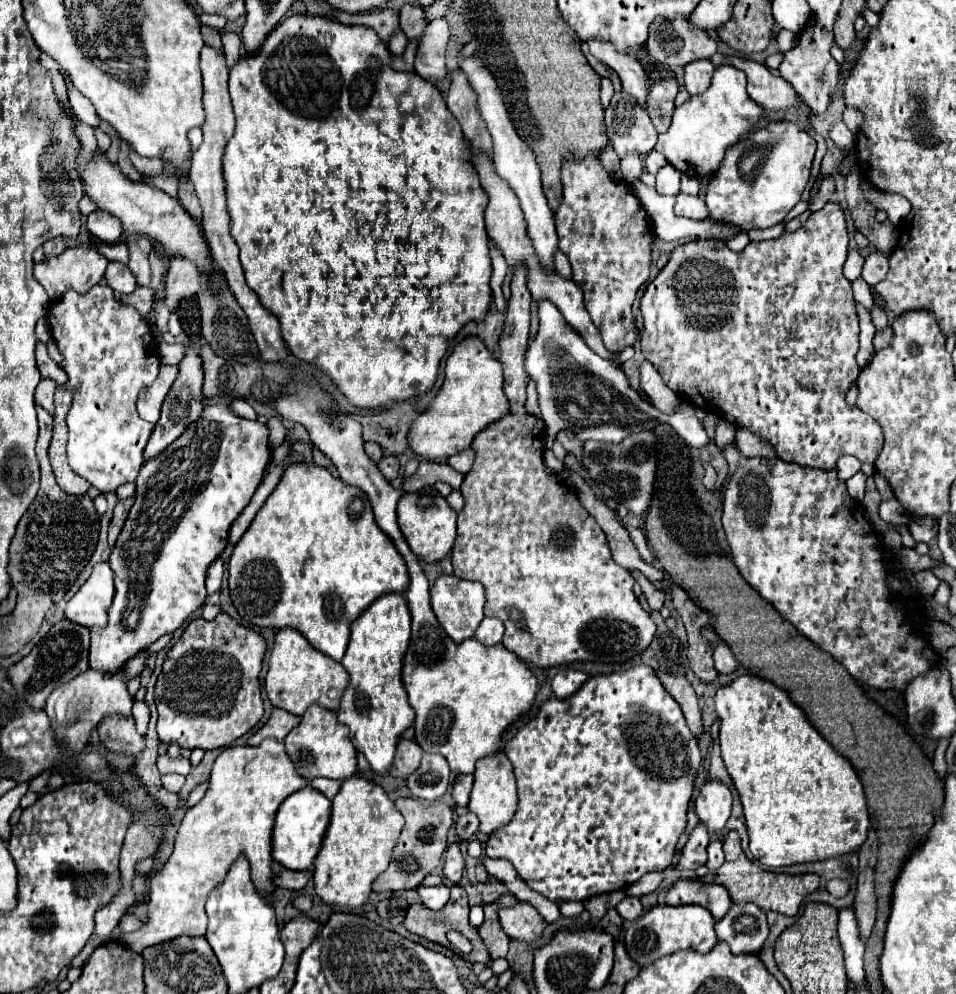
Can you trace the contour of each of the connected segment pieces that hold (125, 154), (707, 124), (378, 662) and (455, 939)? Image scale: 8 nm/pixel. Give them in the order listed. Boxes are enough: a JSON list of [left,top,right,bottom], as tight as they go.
[[118,137,143,181],[656,64,762,176],[338,594,414,774],[447,930,472,954]]

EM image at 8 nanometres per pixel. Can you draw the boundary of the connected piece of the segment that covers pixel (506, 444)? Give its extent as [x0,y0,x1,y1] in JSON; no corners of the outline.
[452,268,656,668]

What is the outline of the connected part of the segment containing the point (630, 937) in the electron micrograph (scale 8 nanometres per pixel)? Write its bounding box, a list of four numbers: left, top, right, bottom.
[624,906,718,966]

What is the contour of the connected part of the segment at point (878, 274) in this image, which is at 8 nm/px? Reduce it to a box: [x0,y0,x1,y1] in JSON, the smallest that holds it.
[862,252,888,286]

